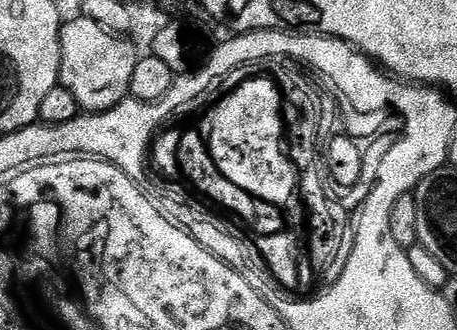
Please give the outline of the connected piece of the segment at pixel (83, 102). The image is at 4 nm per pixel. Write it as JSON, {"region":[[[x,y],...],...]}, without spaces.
{"region":[[[76,16],[59,27],[59,85],[69,88],[77,96],[80,111],[101,114],[104,110],[119,106],[130,95],[129,80],[133,80],[133,68],[137,68],[141,54],[135,51],[132,39],[101,28],[93,20]]]}

